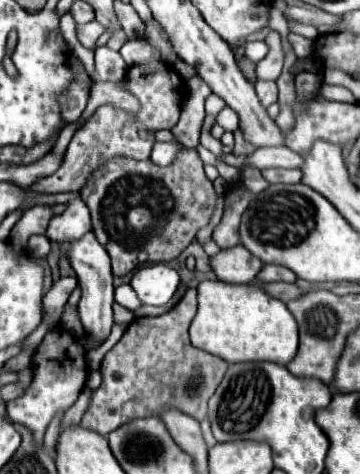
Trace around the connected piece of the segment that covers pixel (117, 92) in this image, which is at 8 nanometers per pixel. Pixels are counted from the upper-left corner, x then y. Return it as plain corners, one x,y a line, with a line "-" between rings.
111,81
95,83
91,89
91,97
89,97
87,106
76,122
76,131
101,105
113,105
125,113
131,113
131,115
135,115
139,111
139,101
133,95
129,95
129,91
121,87
121,83
111,83

